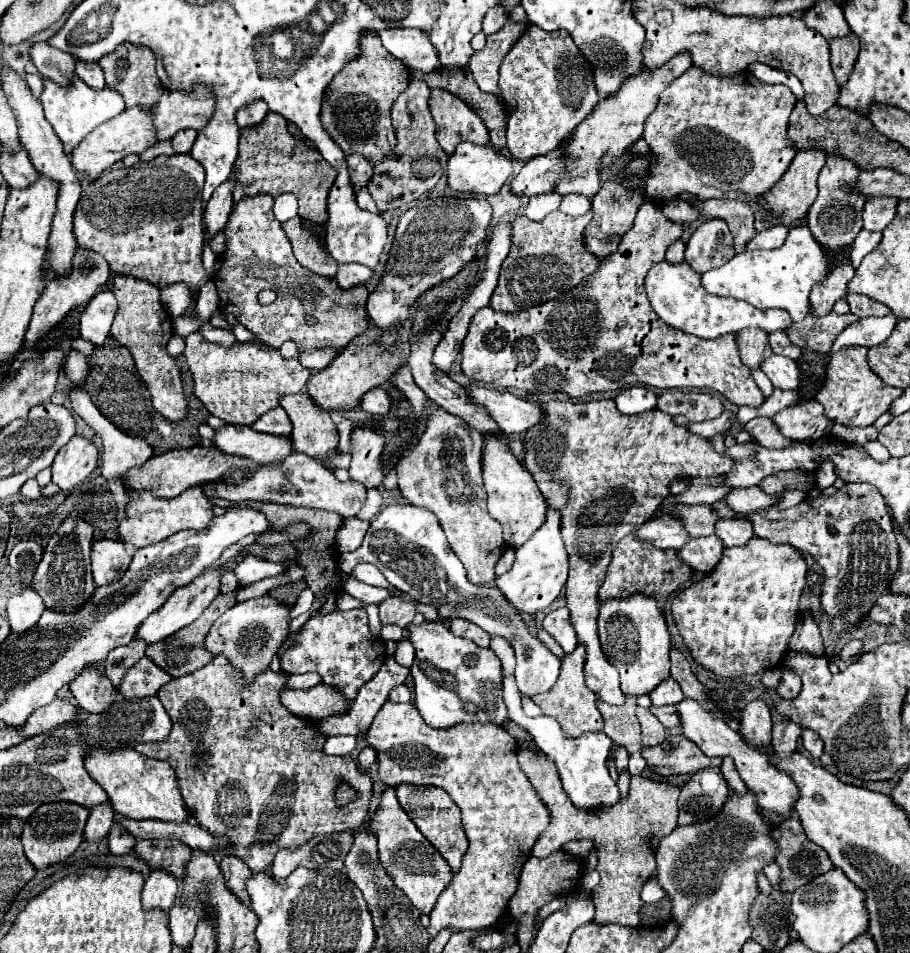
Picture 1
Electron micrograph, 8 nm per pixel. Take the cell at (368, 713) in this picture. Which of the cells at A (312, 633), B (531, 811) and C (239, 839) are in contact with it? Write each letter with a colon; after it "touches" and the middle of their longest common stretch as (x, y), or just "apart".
A: touches (368, 681)
B: touches (375, 716)
C: touches (321, 730)

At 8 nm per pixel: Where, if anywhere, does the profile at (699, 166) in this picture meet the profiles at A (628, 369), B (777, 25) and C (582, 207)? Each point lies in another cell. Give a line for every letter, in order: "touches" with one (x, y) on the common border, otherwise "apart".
A: touches (654, 197)
B: touches (718, 74)
C: apart

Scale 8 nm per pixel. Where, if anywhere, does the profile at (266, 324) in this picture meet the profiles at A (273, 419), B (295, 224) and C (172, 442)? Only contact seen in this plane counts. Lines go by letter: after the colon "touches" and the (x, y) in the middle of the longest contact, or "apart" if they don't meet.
A: apart
B: touches (297, 259)
C: apart

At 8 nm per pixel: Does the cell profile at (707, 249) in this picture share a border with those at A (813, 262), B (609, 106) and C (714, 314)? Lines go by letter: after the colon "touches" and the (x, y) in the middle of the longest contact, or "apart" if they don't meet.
A: touches (719, 266)
B: apart
C: touches (692, 267)

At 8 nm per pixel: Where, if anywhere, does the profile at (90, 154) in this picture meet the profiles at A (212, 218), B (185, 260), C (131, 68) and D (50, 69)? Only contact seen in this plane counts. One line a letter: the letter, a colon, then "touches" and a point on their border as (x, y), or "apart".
A: apart
B: touches (99, 176)
C: touches (140, 106)
D: apart

